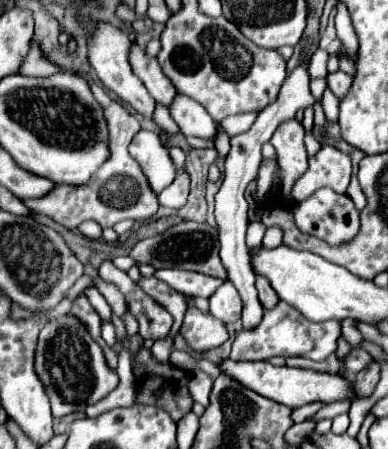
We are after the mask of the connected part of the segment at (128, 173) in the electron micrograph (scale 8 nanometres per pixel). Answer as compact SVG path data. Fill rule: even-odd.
M89 80L89 84L91 84L91 90L93 90L97 102L101 102L101 106L105 110L105 118L109 122L111 158L93 174L89 184L85 184L85 186L57 184L55 190L49 192L47 196L35 198L35 200L25 200L23 204L33 212L39 212L39 214L45 214L45 216L57 220L59 224L63 224L69 230L75 230L83 220L95 220L103 228L113 226L121 220L143 222L159 210L159 200L157 200L157 194L149 188L149 182L145 180L145 176L141 172L141 166L127 152L127 146L133 140L133 136L141 130L141 124L125 106L111 100L103 88L95 86L91 80Z

